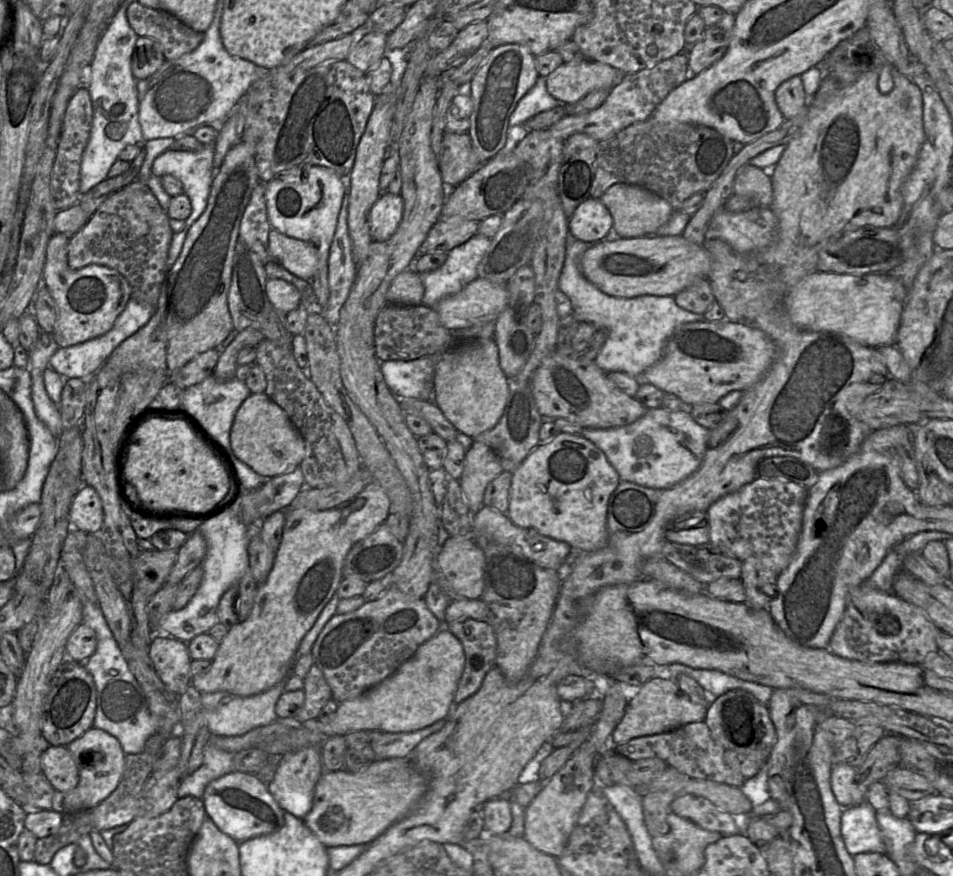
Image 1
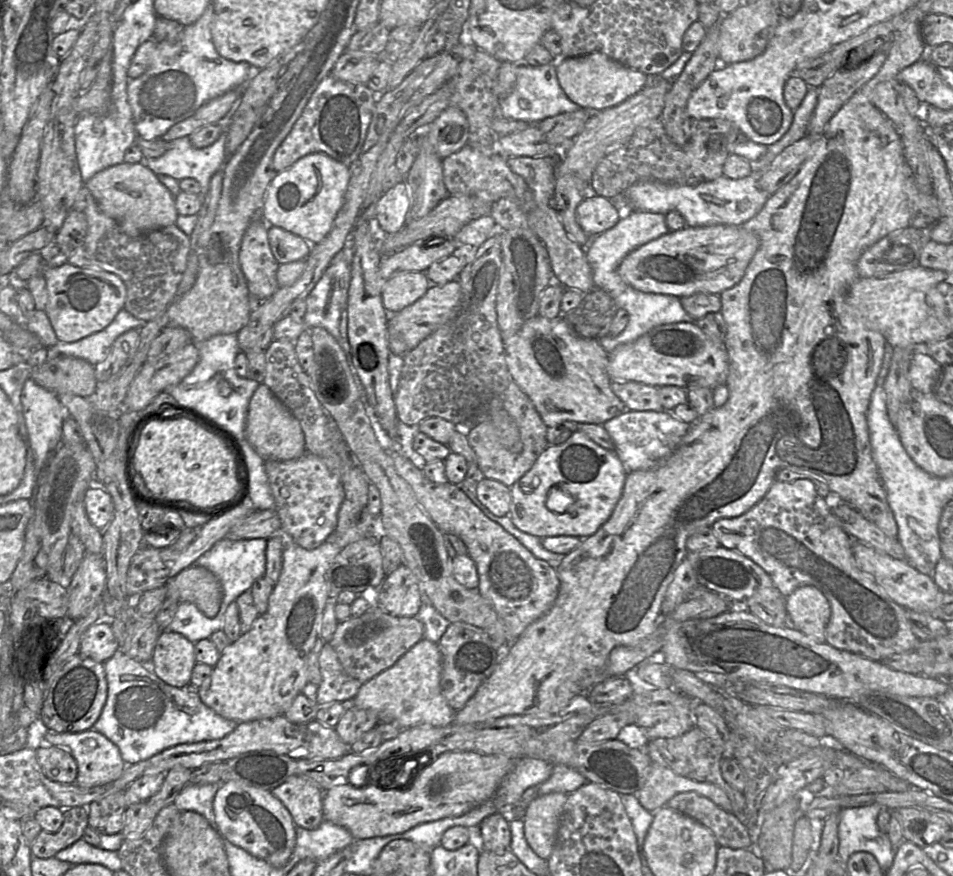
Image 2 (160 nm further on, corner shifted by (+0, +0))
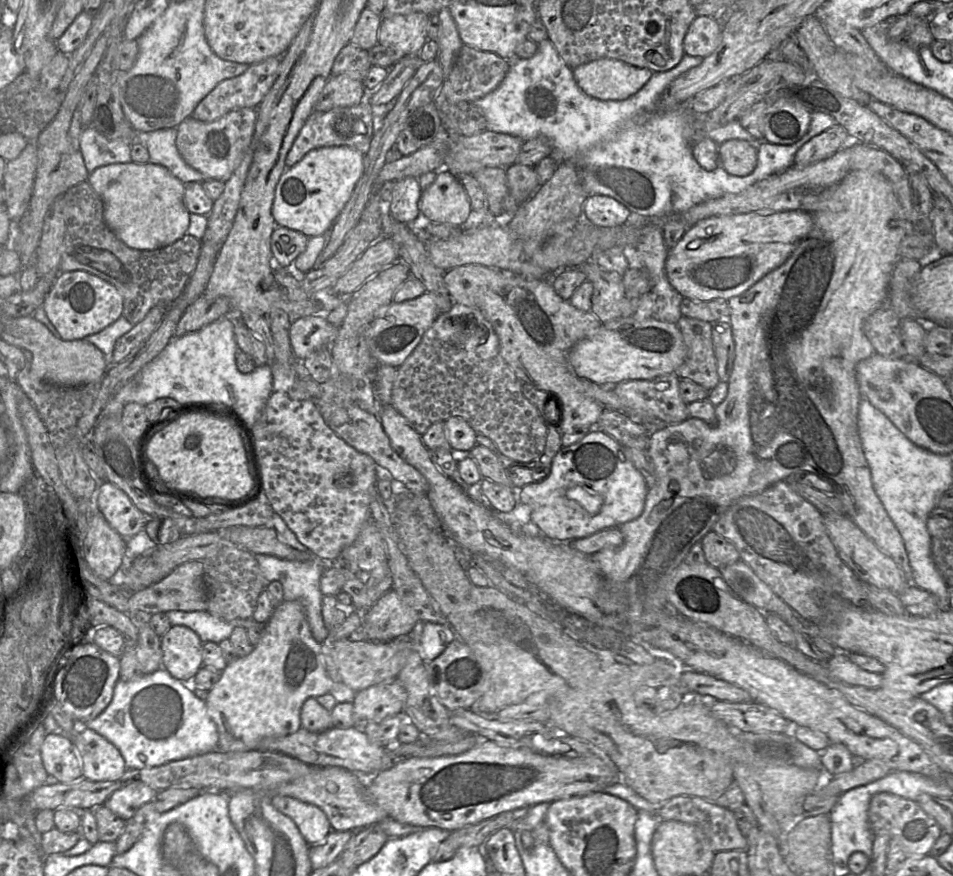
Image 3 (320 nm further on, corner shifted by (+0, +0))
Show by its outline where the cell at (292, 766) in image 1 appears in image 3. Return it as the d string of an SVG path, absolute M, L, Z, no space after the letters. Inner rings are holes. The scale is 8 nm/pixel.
M272 795L270 801L278 811L294 821L309 845L323 842L332 831L326 814L313 804L281 795Z

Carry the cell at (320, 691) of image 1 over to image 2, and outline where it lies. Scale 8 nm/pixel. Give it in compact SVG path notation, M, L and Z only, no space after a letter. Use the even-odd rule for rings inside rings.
M326 643L319 655L321 683L318 685L316 703L319 707L331 703L350 704L363 685L343 669L335 650Z

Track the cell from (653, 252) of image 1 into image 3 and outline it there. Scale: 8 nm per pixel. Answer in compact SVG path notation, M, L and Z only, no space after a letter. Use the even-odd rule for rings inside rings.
M754 211L737 215L712 216L703 219L695 225L687 228L679 242L669 250L665 261L665 273L667 279L670 285L684 298L694 301L709 301L713 299L728 300L731 297L744 293L767 273L782 265L800 244L800 242L806 238L812 227L813 216L811 213L805 211Z

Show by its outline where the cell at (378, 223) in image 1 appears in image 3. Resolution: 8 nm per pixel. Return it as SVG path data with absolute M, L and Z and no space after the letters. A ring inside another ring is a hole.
M406 177L396 181L388 212L401 223L412 224L421 220L419 201L422 195L418 178Z

